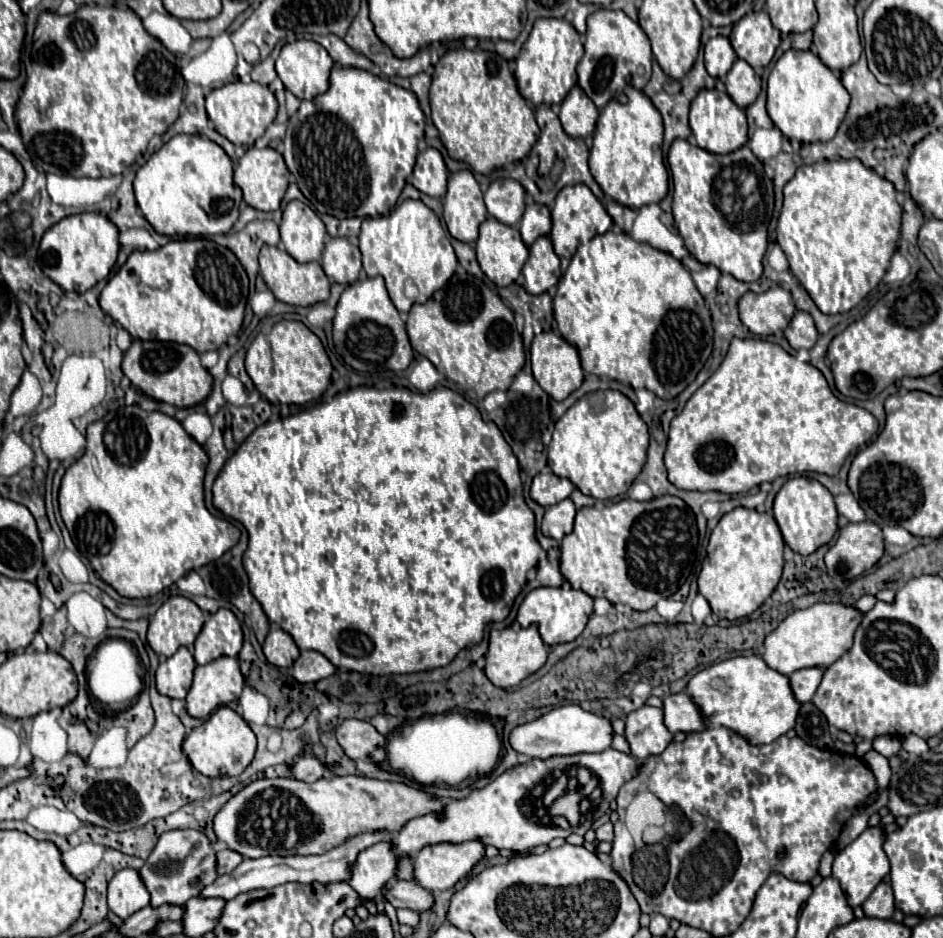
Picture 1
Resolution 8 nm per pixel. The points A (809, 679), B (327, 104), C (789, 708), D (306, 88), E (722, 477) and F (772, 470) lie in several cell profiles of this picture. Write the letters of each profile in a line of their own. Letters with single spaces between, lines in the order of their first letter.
A
B
C
D
E F

